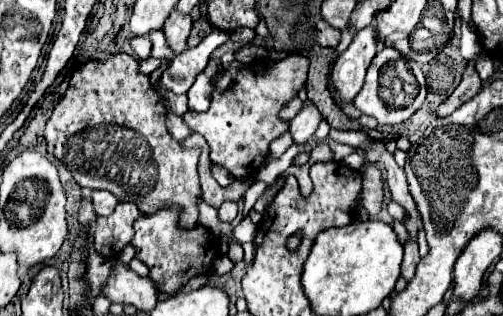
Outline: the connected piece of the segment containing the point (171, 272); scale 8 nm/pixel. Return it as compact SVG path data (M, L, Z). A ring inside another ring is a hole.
M167 207L159 209L153 215L141 215L143 219L137 219L133 223L135 235L133 235L133 247L137 253L137 259L141 259L149 267L149 279L155 283L159 293L175 295L183 285L189 283L189 279L197 275L209 275L213 267L213 251L215 257L219 253L217 243L213 245L213 235L207 227L197 223L193 229L179 227L179 215L181 207Z

